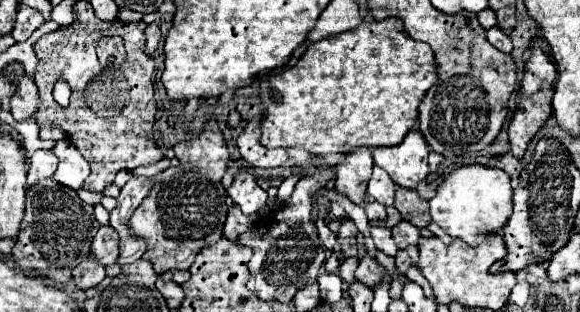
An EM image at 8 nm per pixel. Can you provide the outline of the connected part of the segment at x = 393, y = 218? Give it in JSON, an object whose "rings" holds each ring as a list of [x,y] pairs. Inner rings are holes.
{"rings":[[[394,206],[386,207],[386,212],[387,212],[387,218],[385,222],[371,223],[371,225],[387,227],[391,229],[392,227],[394,227],[397,223],[399,223],[402,220],[402,217],[399,211]]]}

